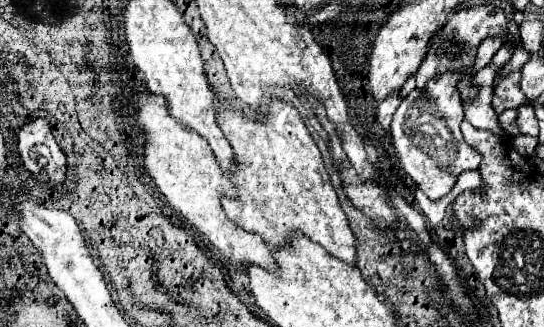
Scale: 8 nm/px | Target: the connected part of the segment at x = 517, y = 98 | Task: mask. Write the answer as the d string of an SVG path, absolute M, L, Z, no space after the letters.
M513 71L495 87L493 107L497 113L501 113L503 109L509 109L509 107L519 107L527 101L527 97L519 89L519 79L521 79L521 73Z

